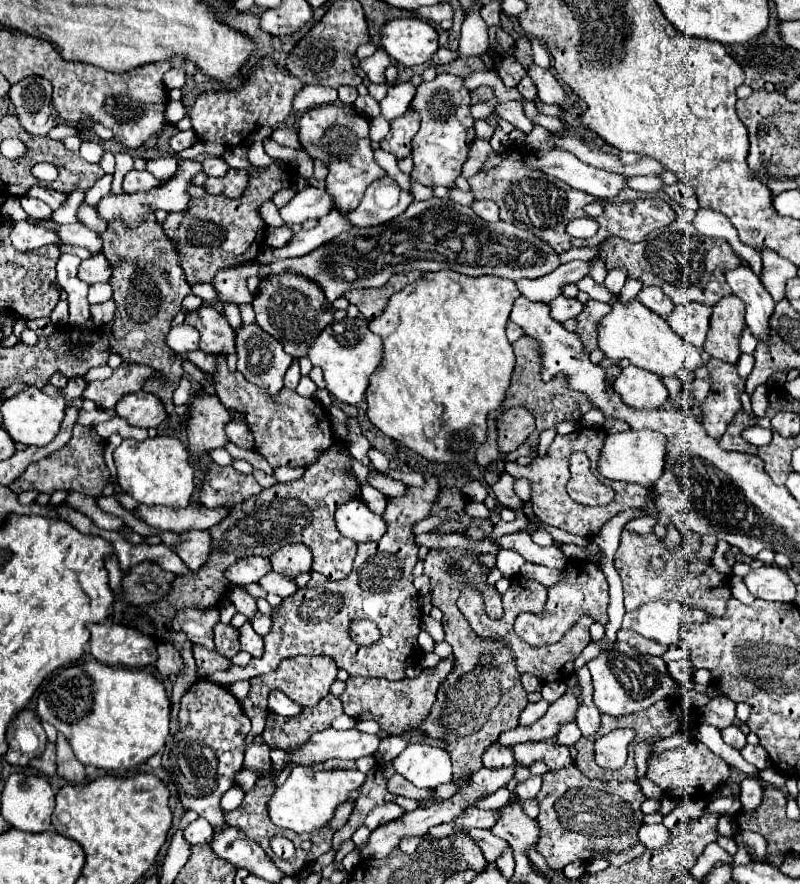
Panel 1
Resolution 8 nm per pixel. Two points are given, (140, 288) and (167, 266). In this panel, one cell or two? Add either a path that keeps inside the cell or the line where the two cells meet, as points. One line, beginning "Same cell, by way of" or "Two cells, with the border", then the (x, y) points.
Same cell, by way of (166, 265)

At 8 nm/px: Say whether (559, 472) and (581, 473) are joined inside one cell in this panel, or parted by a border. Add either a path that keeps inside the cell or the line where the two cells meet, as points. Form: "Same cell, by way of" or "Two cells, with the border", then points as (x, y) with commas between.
Two cells, with the border (591, 460), (586, 455), (586, 452), (583, 451), (575, 452), (570, 457), (571, 477), (567, 490), (570, 497), (577, 501)

